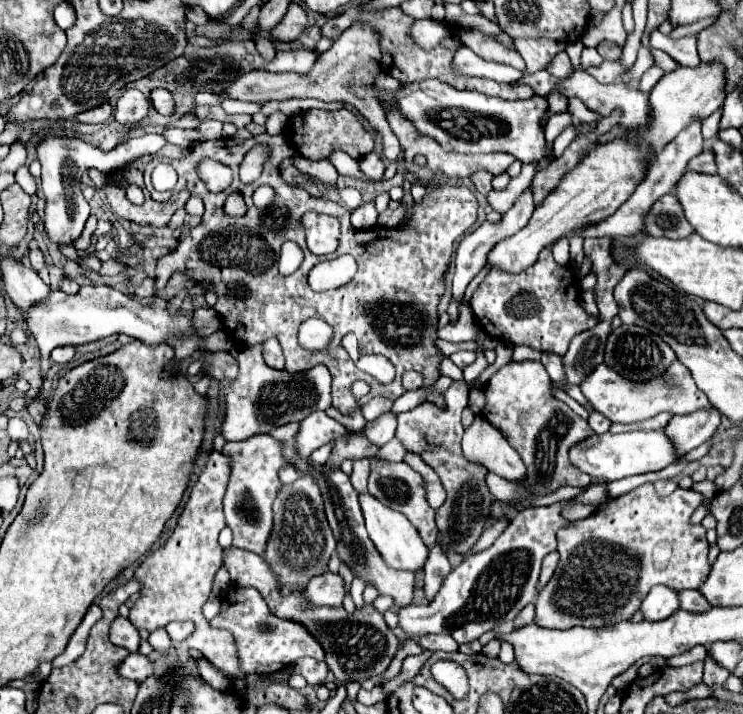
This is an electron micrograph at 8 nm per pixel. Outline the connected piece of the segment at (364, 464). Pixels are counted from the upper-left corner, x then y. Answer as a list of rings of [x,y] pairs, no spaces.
[[[361,458],[361,460],[355,460],[353,462],[353,474],[351,474],[351,484],[353,488],[361,494],[367,490],[367,478],[369,478],[369,460],[367,458]]]

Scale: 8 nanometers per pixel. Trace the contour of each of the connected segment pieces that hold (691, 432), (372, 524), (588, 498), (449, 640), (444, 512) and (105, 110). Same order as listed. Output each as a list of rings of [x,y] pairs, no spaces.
[[[703,408],[685,416],[673,416],[665,426],[665,434],[683,454],[711,440],[719,422],[721,422],[721,412],[717,412],[715,408]]]
[[[361,494],[359,502],[361,502],[363,516],[365,516],[369,538],[375,544],[381,558],[385,560],[385,564],[389,564],[389,568],[395,568],[395,570],[409,570],[409,572],[417,574],[425,566],[429,548],[423,544],[419,532],[413,528],[413,524],[401,512],[393,512],[391,508],[387,508],[385,504],[381,504],[379,500],[375,500],[369,494]]]
[[[593,484],[589,486],[583,494],[579,494],[575,500],[571,502],[585,502],[585,504],[599,504],[599,502],[605,502],[605,486],[601,484]]]
[[[438,634],[438,635],[423,635],[419,638],[419,644],[426,650],[454,652],[459,649],[459,645],[449,634]]]
[[[463,380],[453,382],[451,388],[445,392],[445,400],[447,400],[445,410],[439,410],[431,402],[423,402],[421,406],[399,414],[395,438],[401,440],[407,452],[419,454],[431,468],[435,468],[437,476],[441,476],[443,488],[447,490],[447,500],[441,508],[437,508],[435,514],[435,524],[439,530],[437,542],[445,554],[455,552],[465,556],[485,530],[485,520],[489,518],[489,508],[493,506],[493,494],[489,492],[489,486],[485,482],[489,470],[481,468],[481,464],[465,460],[461,452],[461,436],[463,436],[461,412],[465,410],[465,404],[469,400],[467,384]]]
[[[105,102],[105,104],[101,104],[101,106],[97,106],[97,108],[89,110],[89,112],[81,112],[81,114],[77,116],[77,120],[79,120],[79,122],[101,124],[101,122],[105,122],[109,116],[111,116],[111,104]]]

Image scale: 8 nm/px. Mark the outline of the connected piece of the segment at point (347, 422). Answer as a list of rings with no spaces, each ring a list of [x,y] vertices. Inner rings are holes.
[[[327,408],[325,412],[337,422],[341,422],[345,428],[349,428],[349,431],[362,431],[367,423],[360,410],[351,412],[351,414],[341,414],[337,408]]]

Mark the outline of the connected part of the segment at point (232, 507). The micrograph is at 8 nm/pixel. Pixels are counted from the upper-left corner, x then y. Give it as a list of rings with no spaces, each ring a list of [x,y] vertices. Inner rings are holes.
[[[259,434],[241,442],[227,442],[221,450],[231,458],[231,478],[223,498],[225,520],[233,532],[233,548],[241,548],[253,554],[263,554],[265,544],[273,528],[273,500],[281,488],[277,470],[289,466],[283,460],[283,444],[273,440],[269,434]]]

